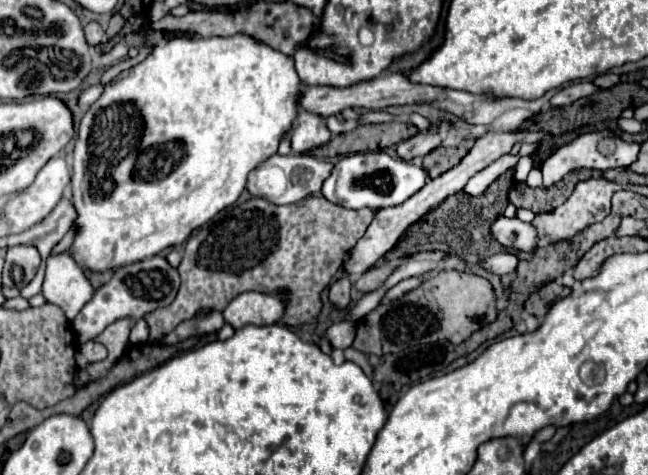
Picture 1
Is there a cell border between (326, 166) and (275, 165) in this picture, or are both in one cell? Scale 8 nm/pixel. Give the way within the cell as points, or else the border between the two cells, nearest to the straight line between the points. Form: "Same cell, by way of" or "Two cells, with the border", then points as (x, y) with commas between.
Same cell, by way of (300, 162)

